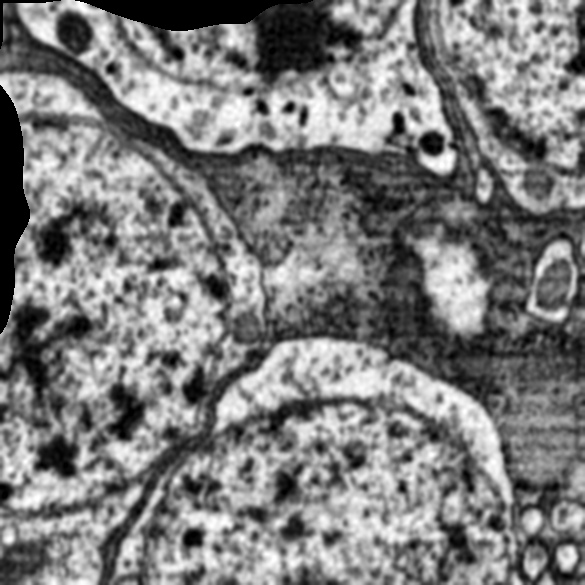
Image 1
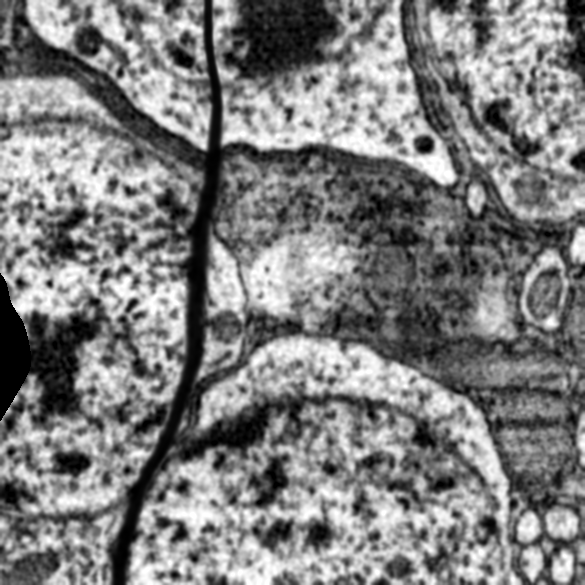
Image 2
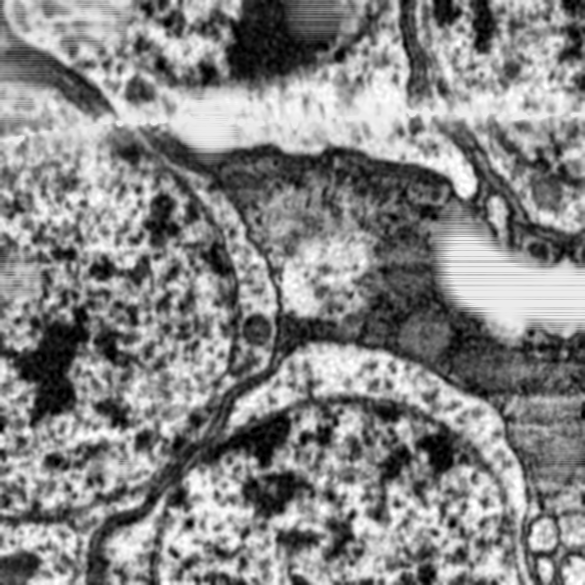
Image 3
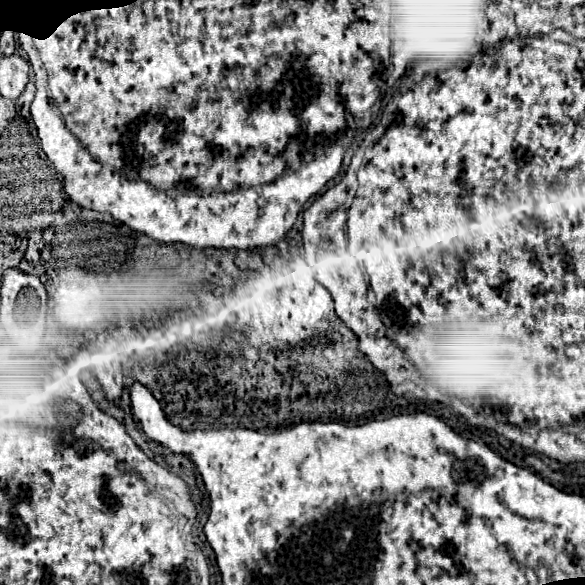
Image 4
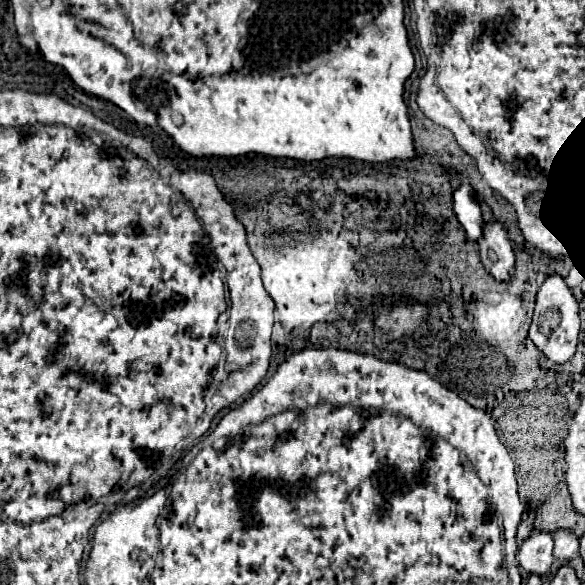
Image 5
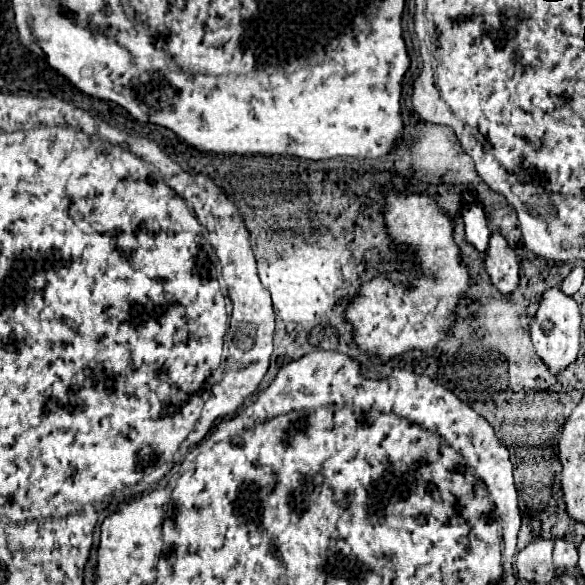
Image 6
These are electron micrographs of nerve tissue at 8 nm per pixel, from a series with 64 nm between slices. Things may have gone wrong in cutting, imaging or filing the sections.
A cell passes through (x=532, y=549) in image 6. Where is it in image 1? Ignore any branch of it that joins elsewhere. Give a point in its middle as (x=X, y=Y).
(x=532, y=519)

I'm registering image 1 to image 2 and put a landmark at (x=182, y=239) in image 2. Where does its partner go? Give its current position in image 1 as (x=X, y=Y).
(x=160, y=236)

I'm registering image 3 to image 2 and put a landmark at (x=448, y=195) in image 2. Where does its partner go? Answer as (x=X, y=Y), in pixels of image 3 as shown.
(x=467, y=196)

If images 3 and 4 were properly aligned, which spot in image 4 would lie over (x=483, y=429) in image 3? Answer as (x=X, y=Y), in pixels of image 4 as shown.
(x=87, y=181)

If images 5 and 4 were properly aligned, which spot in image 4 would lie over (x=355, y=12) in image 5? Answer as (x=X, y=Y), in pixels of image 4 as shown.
(x=273, y=576)

